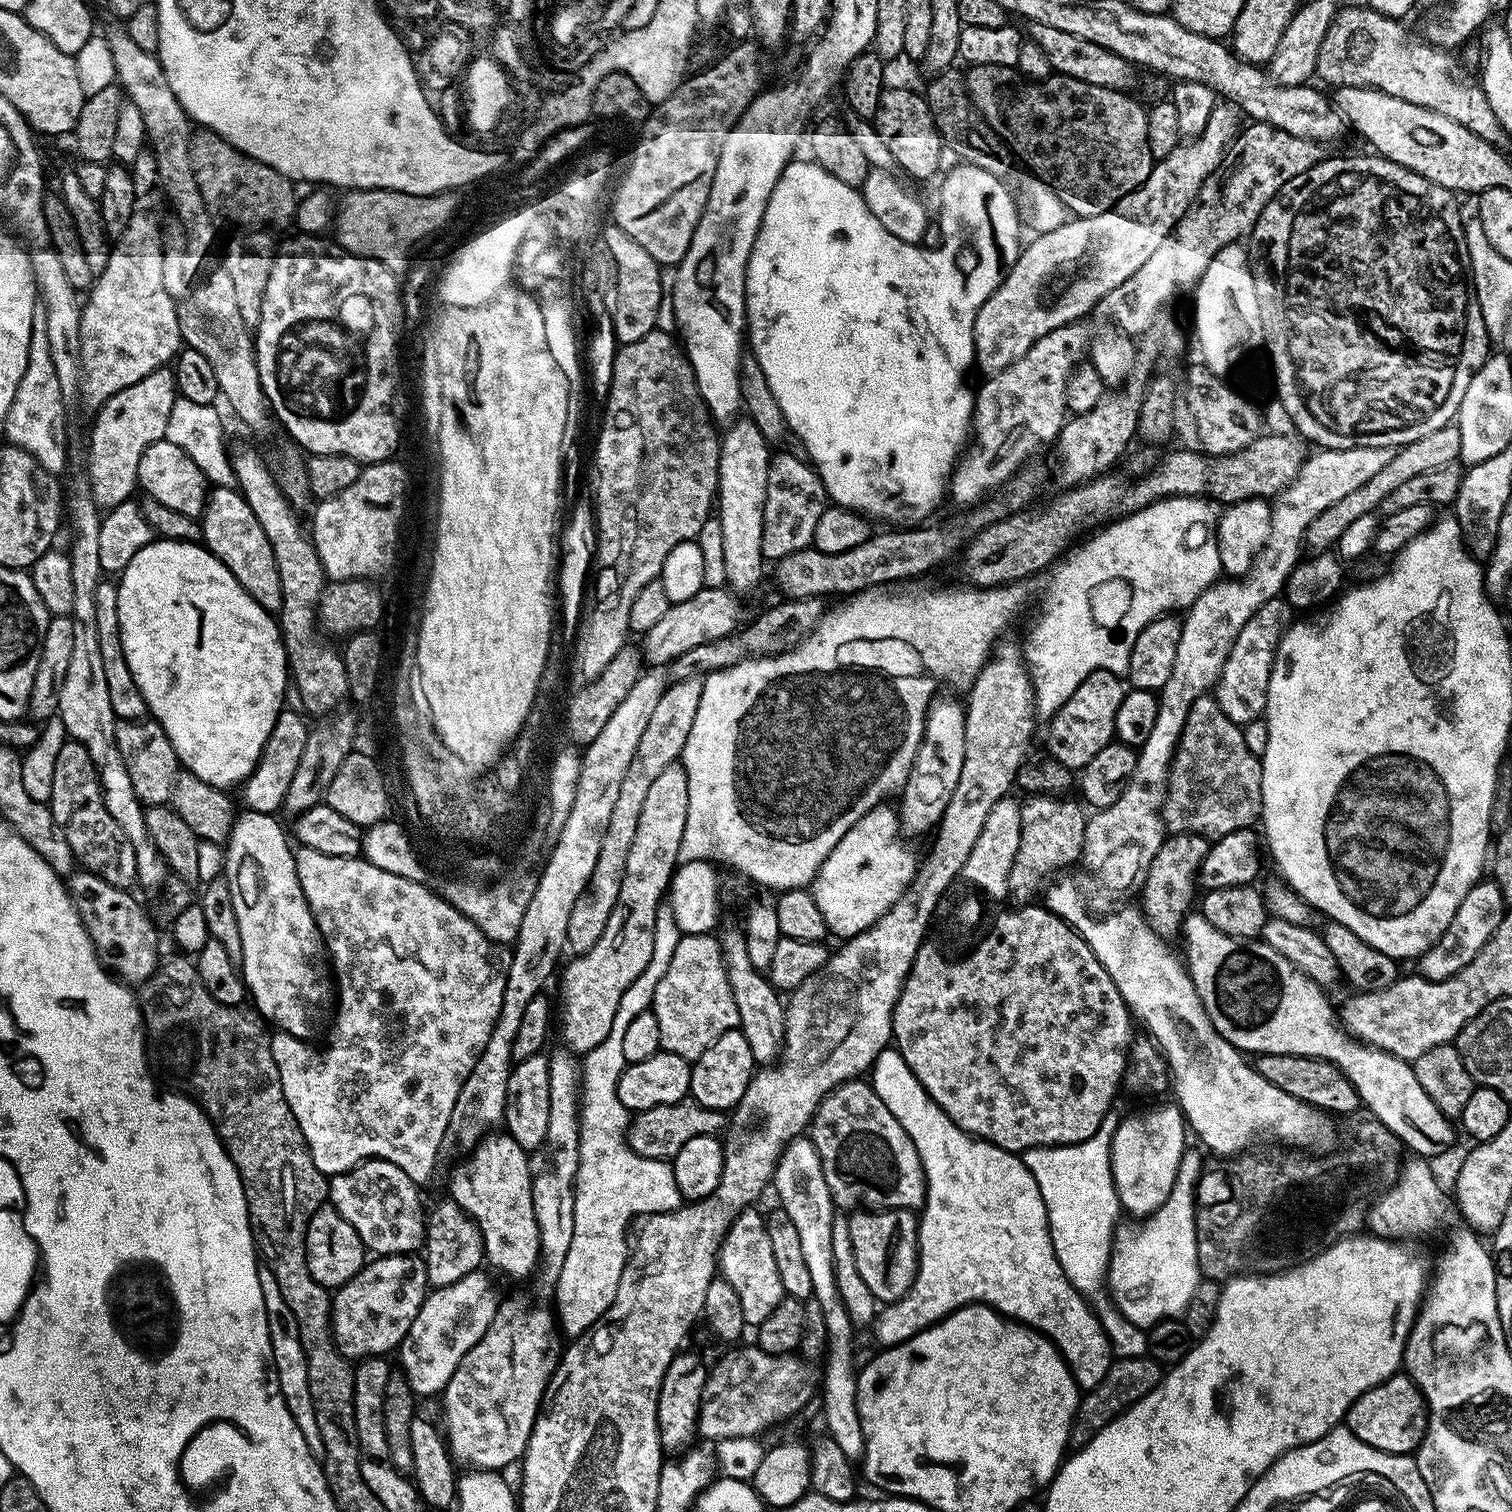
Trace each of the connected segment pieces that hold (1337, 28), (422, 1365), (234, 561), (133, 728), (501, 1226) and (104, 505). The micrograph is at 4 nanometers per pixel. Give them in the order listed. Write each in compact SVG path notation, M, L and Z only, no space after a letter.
M1367 6L1341 7L1330 22L1330 30L1326 30L1326 38L1322 38L1322 46L1318 50L1316 76L1332 84L1331 86L1379 88L1381 92L1394 98L1414 102L1414 106L1426 106L1438 114L1446 114L1446 118L1454 118L1462 126L1478 134L1478 138L1499 145L1505 139L1504 129L1500 127L1498 118L1494 118L1494 110L1490 110L1490 102L1486 102L1486 94L1480 86L1479 79L1475 75L1472 77L1452 56L1455 55L1437 48L1427 39L1419 40L1414 33L1408 32L1407 26L1400 20L1378 14Z
M484 1270L471 1272L450 1286L432 1288L425 1296L418 1318L414 1318L414 1326L410 1326L398 1349L400 1364L404 1367L402 1375L417 1397L443 1393L462 1358L466 1358L482 1334L486 1334L498 1307L496 1292L488 1285L487 1274Z
M213 487L209 491L208 501L204 503L202 513L202 543L209 552L213 552L224 563L230 574L234 574L242 590L246 590L246 594L250 594L250 598L254 598L254 602L258 602L262 610L273 614L279 613L282 606L282 586L278 579L278 564L274 562L274 552L258 518L254 518L254 510L250 510L250 506L236 488Z
M154 719L117 720L114 738L118 746L118 754L126 764L130 774L130 783L134 786L134 794L141 804L168 804L174 790L174 778L182 770L180 760L176 756L170 738L166 738L166 730Z
M489 1134L472 1149L470 1158L452 1174L452 1192L450 1199L478 1226L484 1243L484 1259L489 1269L497 1268L504 1276L513 1276L520 1280L523 1276L531 1277L536 1271L540 1258L540 1235L538 1218L534 1218L532 1201L532 1165L529 1153L513 1136L507 1134Z
M165 366L146 374L142 382L134 382L134 386L126 386L126 390L118 390L118 394L106 401L95 413L96 421L92 424L92 437L88 440L88 473L86 479L97 508L107 510L122 502L133 499L138 485L138 462L146 450L154 442L164 439L166 422L170 422L170 410L178 399L176 378L171 367Z

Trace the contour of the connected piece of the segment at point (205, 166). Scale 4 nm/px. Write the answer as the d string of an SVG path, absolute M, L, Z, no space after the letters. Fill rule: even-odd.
M197 127L193 131L190 138L190 158L198 190L202 190L202 202L206 202L206 210L217 226L229 224L232 230L251 230L267 226L277 230L276 228L284 228L295 221L298 195L296 196L295 190L292 189L295 188L293 181L278 170L242 154L242 150L230 146L230 142L226 142L226 138L222 138L214 130Z

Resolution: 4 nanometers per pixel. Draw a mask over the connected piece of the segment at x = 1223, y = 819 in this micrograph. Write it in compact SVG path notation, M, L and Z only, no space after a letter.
M1215 695L1199 696L1194 706L1190 706L1190 714L1186 714L1184 729L1172 755L1168 793L1162 809L1165 829L1169 833L1202 834L1213 841L1221 840L1226 834L1234 834L1234 830L1252 828L1255 820L1257 823L1262 816L1263 769L1261 757L1250 754L1246 747L1243 727L1222 714L1222 706L1218 706Z

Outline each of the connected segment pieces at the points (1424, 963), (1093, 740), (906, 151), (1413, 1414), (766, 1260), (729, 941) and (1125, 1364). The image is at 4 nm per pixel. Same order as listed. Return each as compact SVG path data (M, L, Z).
M1481 882L1473 886L1466 898L1462 898L1462 906L1454 914L1450 926L1444 931L1438 943L1419 957L1419 971L1425 980L1447 980L1462 971L1472 959L1480 953L1488 939L1496 932L1506 911L1506 903L1502 890L1495 882Z
M1099 668L1090 673L1070 694L1070 698L1056 711L1056 715L1047 721L1048 748L1047 755L1052 756L1062 766L1079 770L1098 754L1107 744L1114 740L1114 714L1118 714L1118 706L1126 691L1125 685L1120 685L1121 677L1114 672Z
M885 87L880 108L876 111L874 123L882 142L896 162L896 168L902 169L916 180L928 180L941 171L939 154L942 149L940 132L930 114L930 106L923 95L911 92L908 88Z
M1397 1374L1362 1393L1348 1408L1346 1426L1366 1446L1407 1456L1419 1448L1428 1429L1428 1405L1420 1387L1407 1374Z
M756 1210L741 1212L732 1224L727 1225L720 1244L718 1272L722 1279L734 1286L734 1294L738 1294L738 1302L742 1302L745 1325L758 1326L766 1322L767 1316L774 1306L778 1306L778 1302L782 1302L785 1294L774 1263L770 1234L766 1234L765 1217L752 1211Z
M741 929L728 931L724 936L721 935L720 941L721 955L727 966L727 980L730 982L731 993L734 994L735 1006L739 1012L740 1031L750 1042L753 1061L760 1066L771 1065L782 1052L785 1005L761 971L751 966L747 938Z
M1147 1354L1113 1359L1102 1382L1098 1382L1098 1386L1087 1389L1081 1395L1076 1417L1072 1420L1072 1432L1068 1435L1069 1445L1073 1449L1084 1447L1094 1438L1094 1434L1098 1434L1098 1430L1106 1427L1115 1416L1119 1416L1124 1409L1137 1404L1143 1396L1153 1392L1160 1385L1161 1379L1162 1365Z

